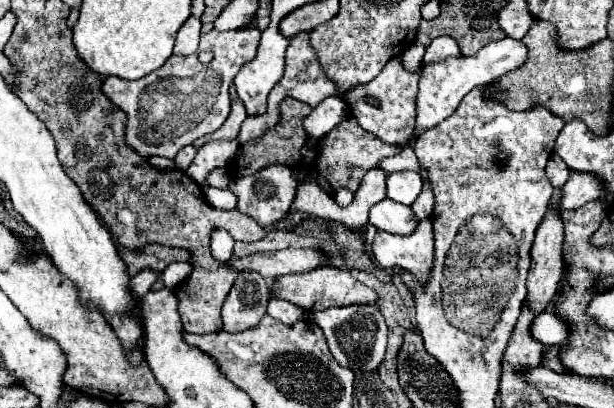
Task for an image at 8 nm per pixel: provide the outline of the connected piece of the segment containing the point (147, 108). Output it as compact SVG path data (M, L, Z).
M211 29L201 35L199 51L211 51L213 61L209 65L201 65L197 55L177 57L171 55L169 61L157 73L149 73L149 77L141 77L137 81L125 81L121 77L107 77L103 83L105 95L111 97L115 105L125 109L129 115L127 121L127 141L137 149L143 157L169 157L173 159L179 149L193 143L195 139L217 131L231 113L229 87L233 85L233 77L241 71L241 67L257 55L257 47L261 41L261 31L255 29L237 29L219 33Z

